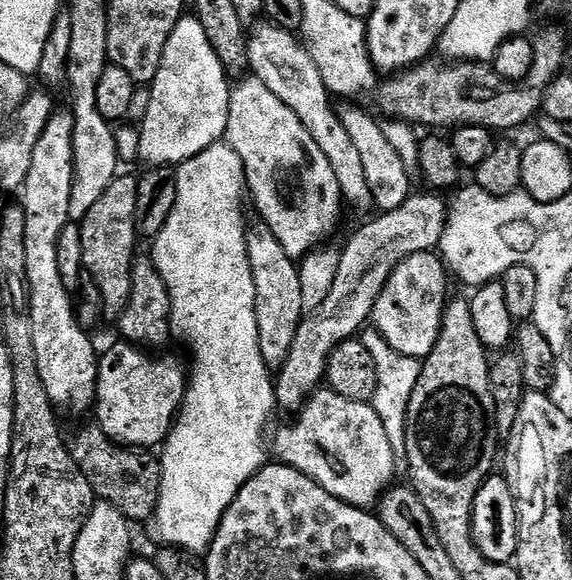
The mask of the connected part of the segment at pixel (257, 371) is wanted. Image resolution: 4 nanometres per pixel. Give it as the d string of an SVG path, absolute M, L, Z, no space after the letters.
M220 142L209 146L201 154L189 158L185 163L178 165L175 172L175 185L177 186L177 198L173 202L173 210L160 230L159 235L154 237L155 249L149 252L149 258L155 264L155 269L161 274L165 286L169 290L171 299L171 311L169 313L169 332L179 340L184 340L191 347L191 368L189 364L189 379L187 390L183 394L183 402L179 405L179 414L171 426L171 432L167 435L162 445L161 475L159 477L159 500L155 503L153 519L146 525L147 532L155 546L170 546L183 548L187 552L196 554L206 553L211 546L211 540L219 528L221 518L229 510L231 503L237 498L237 494L263 467L263 427L271 416L271 411L277 405L277 384L272 373L259 355L259 331L257 330L257 314L255 313L255 283L251 273L251 260L247 256L246 238L249 229L248 222L243 221L243 192L245 196L245 173L241 158L226 142Z

